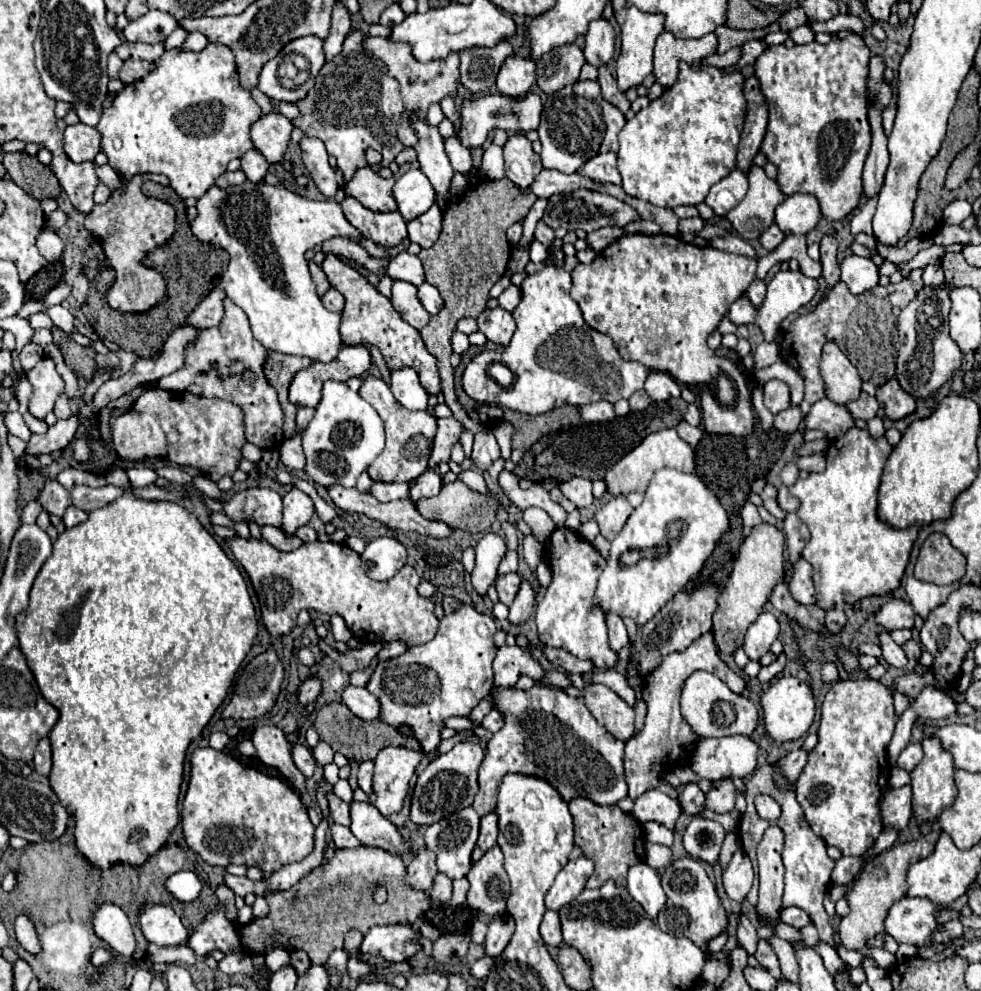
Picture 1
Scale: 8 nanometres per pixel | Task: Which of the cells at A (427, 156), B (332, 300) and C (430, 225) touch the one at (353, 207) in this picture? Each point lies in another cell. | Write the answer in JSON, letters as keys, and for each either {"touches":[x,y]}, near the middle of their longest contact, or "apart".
{"A":"apart","B":"apart","C":{"touches":[406,230]}}

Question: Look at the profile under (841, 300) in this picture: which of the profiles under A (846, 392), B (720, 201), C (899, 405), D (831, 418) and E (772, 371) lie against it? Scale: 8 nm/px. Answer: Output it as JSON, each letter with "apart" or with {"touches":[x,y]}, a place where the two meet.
{"A":{"touches":[847,359]},"B":"apart","C":{"touches":[886,383]},"D":{"touches":[813,404]},"E":{"touches":[799,375]}}

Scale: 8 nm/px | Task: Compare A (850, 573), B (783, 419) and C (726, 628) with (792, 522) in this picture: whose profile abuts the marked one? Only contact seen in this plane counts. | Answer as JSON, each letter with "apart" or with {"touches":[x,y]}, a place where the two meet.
{"A":{"touches":[808,533]},"B":"apart","C":{"touches":[784,544]}}

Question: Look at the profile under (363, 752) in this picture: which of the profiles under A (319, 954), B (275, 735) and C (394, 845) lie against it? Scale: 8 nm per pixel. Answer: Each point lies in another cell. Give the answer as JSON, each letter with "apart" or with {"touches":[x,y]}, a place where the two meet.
{"A":"apart","B":"apart","C":"apart"}

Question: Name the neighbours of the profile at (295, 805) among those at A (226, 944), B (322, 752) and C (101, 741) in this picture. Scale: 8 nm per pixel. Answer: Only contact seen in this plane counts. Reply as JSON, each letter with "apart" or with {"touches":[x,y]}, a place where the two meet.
{"A":"apart","B":"apart","C":{"touches":[179,818]}}

